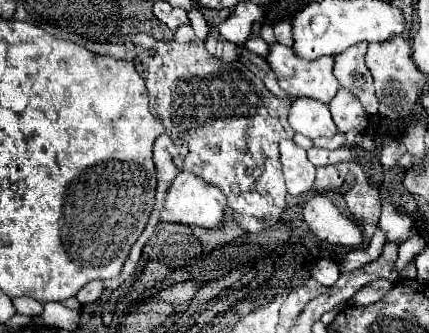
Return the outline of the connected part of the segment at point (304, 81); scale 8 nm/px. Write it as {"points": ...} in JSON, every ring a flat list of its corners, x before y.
{"points":[[271,45,269,49,269,57,267,57,271,69,275,71,277,79,279,79,279,85,293,97,313,97,317,101,323,101,323,103,329,103,337,89,339,89,339,83,337,83,337,77,333,75,333,63,335,63,335,57,333,55,327,55,327,57,321,57,321,59,313,59,313,61,305,61,301,59,299,55,295,55,293,49,285,47,285,45]]}

